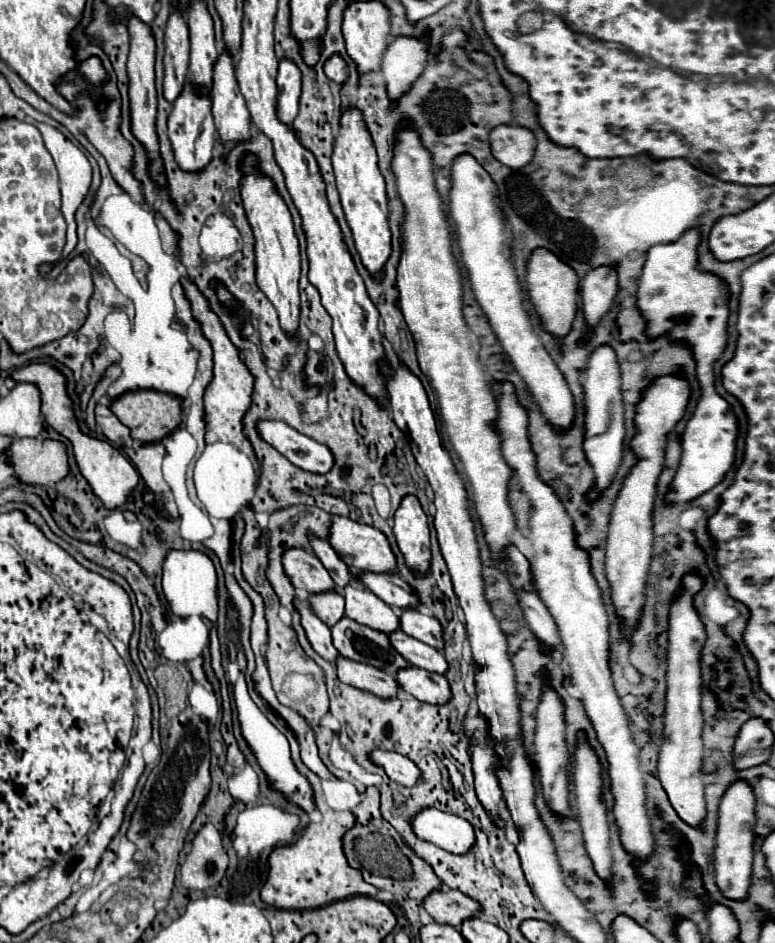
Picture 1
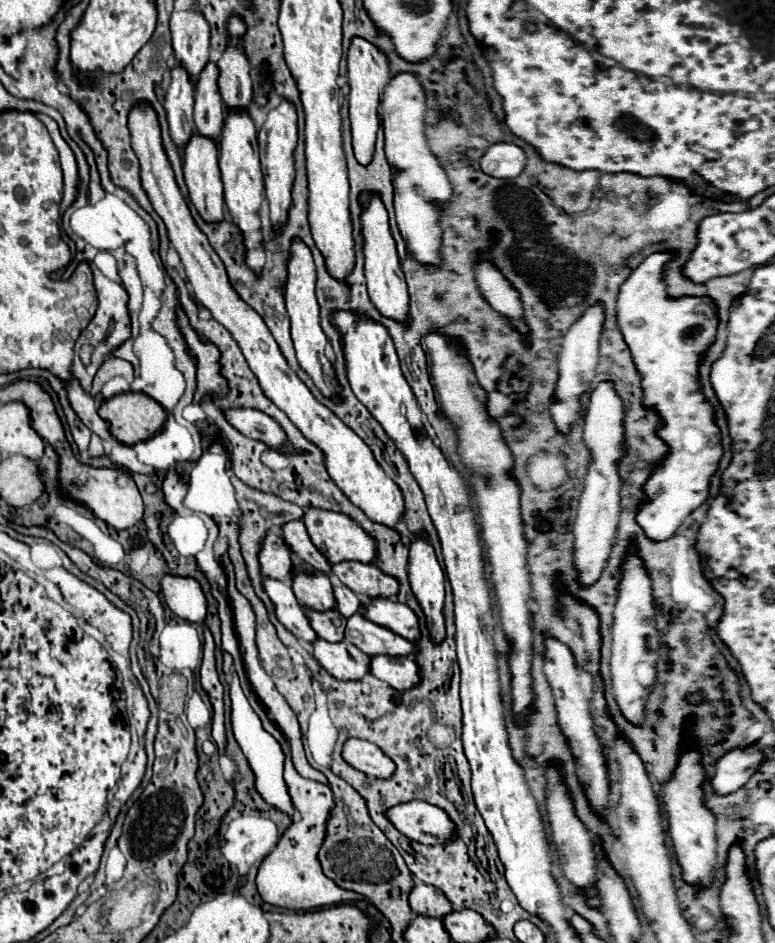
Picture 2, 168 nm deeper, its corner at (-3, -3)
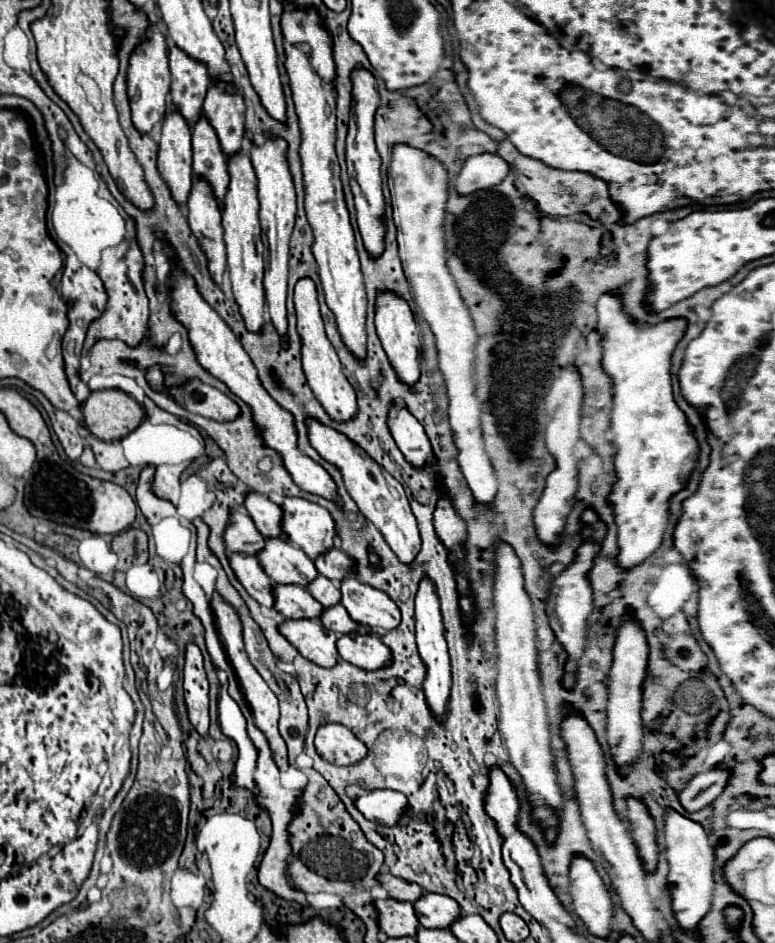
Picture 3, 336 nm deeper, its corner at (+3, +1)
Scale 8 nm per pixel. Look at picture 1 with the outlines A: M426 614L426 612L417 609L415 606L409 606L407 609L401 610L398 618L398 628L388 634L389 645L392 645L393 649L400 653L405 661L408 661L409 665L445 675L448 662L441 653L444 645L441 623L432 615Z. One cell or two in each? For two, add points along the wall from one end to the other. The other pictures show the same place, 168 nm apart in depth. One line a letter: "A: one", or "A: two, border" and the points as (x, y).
A: two, border (398, 628), (419, 640), (440, 651)

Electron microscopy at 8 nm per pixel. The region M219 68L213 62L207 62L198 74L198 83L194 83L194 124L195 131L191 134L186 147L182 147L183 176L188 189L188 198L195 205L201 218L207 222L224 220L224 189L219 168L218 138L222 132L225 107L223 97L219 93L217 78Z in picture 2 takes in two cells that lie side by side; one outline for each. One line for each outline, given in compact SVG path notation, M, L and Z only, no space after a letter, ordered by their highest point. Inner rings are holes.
M207 62L198 74L198 83L194 83L194 124L199 135L207 136L216 142L222 132L225 107L219 93L217 78L219 68L213 62Z
M193 131L186 147L181 149L183 159L183 176L188 189L188 198L195 205L195 209L201 218L207 222L224 220L224 189L219 168L218 143L207 136L199 135Z

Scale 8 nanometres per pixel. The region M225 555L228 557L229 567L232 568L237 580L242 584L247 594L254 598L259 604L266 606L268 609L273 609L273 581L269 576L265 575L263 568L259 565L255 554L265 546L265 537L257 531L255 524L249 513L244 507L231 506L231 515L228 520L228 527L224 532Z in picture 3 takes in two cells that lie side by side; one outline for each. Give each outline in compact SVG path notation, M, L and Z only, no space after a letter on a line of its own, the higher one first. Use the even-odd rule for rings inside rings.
M231 506L228 527L224 532L225 549L255 556L265 546L265 537L257 531L244 507Z
M226 550L229 567L232 568L237 580L242 584L247 594L259 604L273 609L273 581L265 575L259 565L256 556L244 554L244 552L232 552Z

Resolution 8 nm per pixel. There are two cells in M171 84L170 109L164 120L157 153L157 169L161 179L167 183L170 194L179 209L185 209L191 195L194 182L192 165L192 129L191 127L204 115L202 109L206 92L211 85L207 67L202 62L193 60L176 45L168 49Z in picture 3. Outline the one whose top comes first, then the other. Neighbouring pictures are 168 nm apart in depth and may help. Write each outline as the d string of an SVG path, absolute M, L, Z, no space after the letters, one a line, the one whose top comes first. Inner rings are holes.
M176 45L168 49L171 84L169 102L191 128L201 116L206 92L211 85L207 67L193 60Z
M170 109L164 120L158 142L157 169L161 179L167 183L170 194L179 209L185 209L191 195L194 182L192 165L192 129L186 124L186 120L179 112Z

